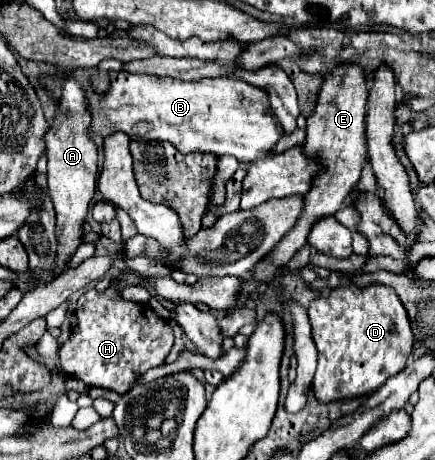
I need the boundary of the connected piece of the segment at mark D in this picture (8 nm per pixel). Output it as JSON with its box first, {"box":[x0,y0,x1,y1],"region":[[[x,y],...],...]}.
{"box":[308,284,414,404],"region":[[[346,284],[340,288],[332,288],[326,298],[318,296],[310,302],[308,314],[312,324],[312,338],[318,348],[318,368],[312,388],[320,402],[328,404],[332,400],[372,394],[390,376],[404,370],[406,358],[414,346],[414,334],[410,328],[408,312],[400,302],[398,294],[394,294],[394,288],[382,284],[370,284],[366,288],[360,288],[356,284]]]}

